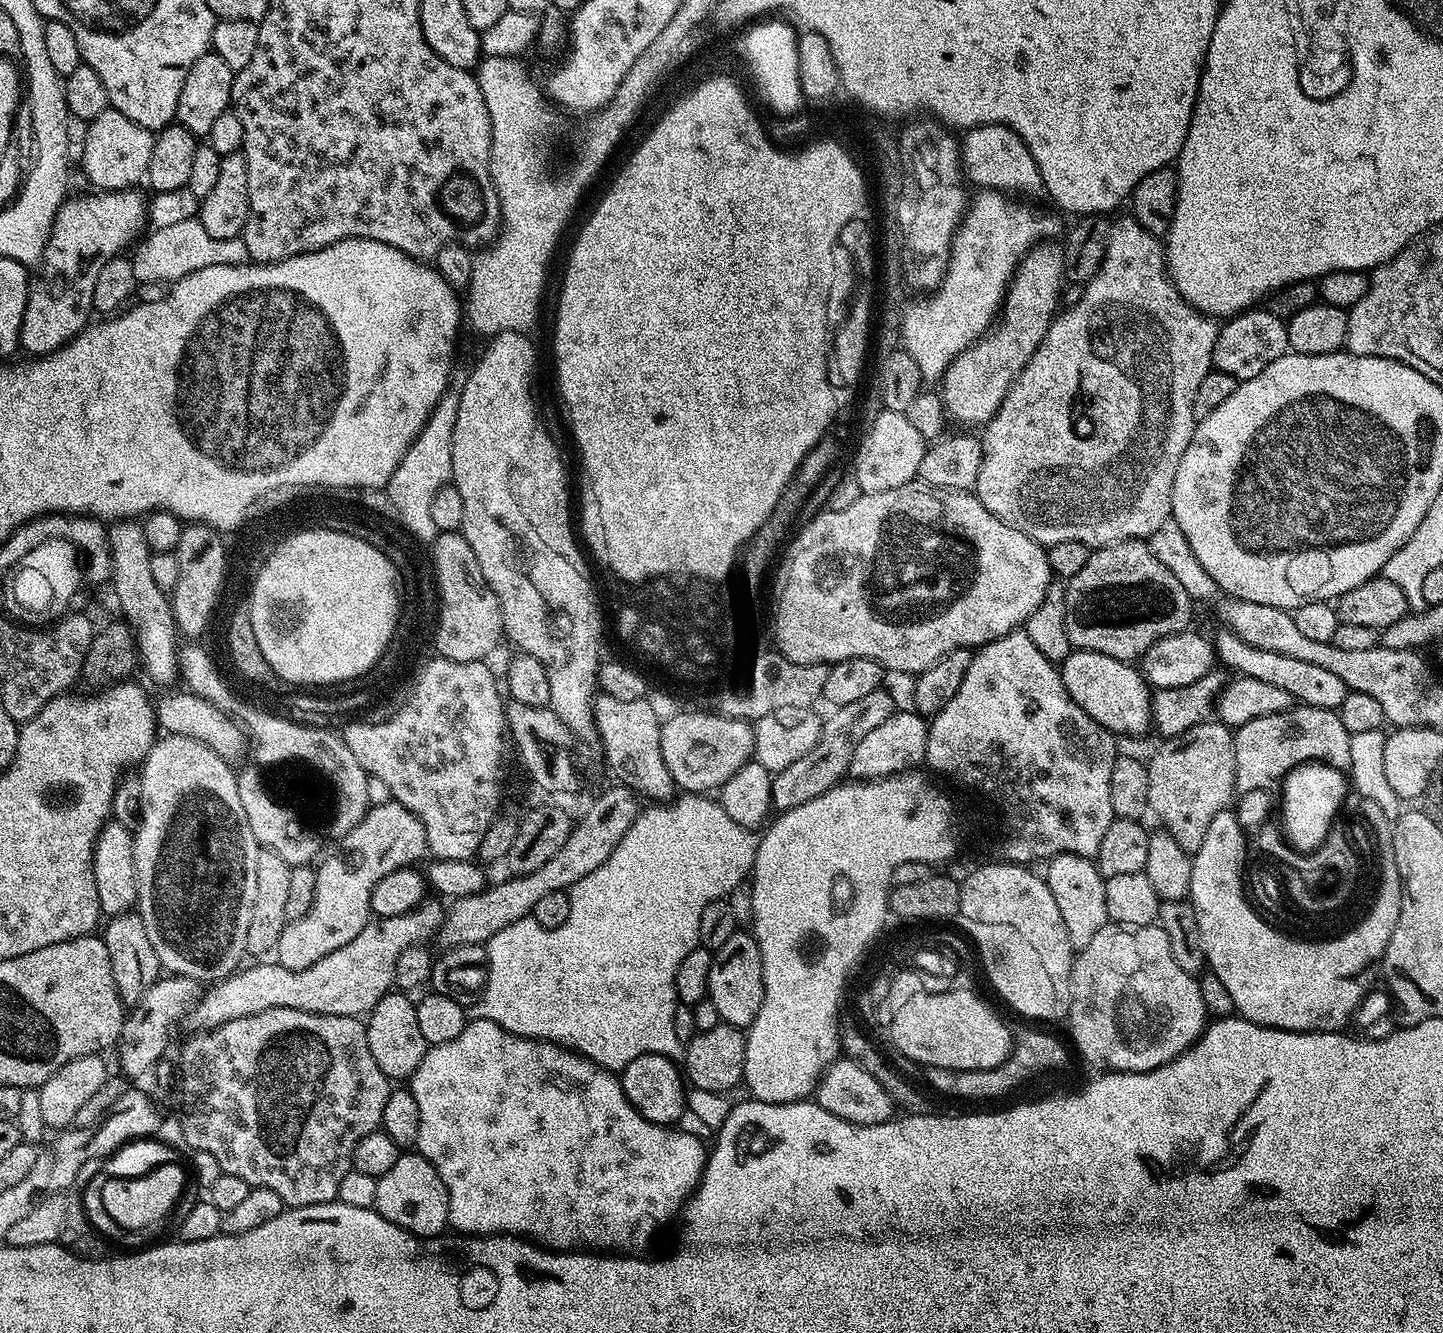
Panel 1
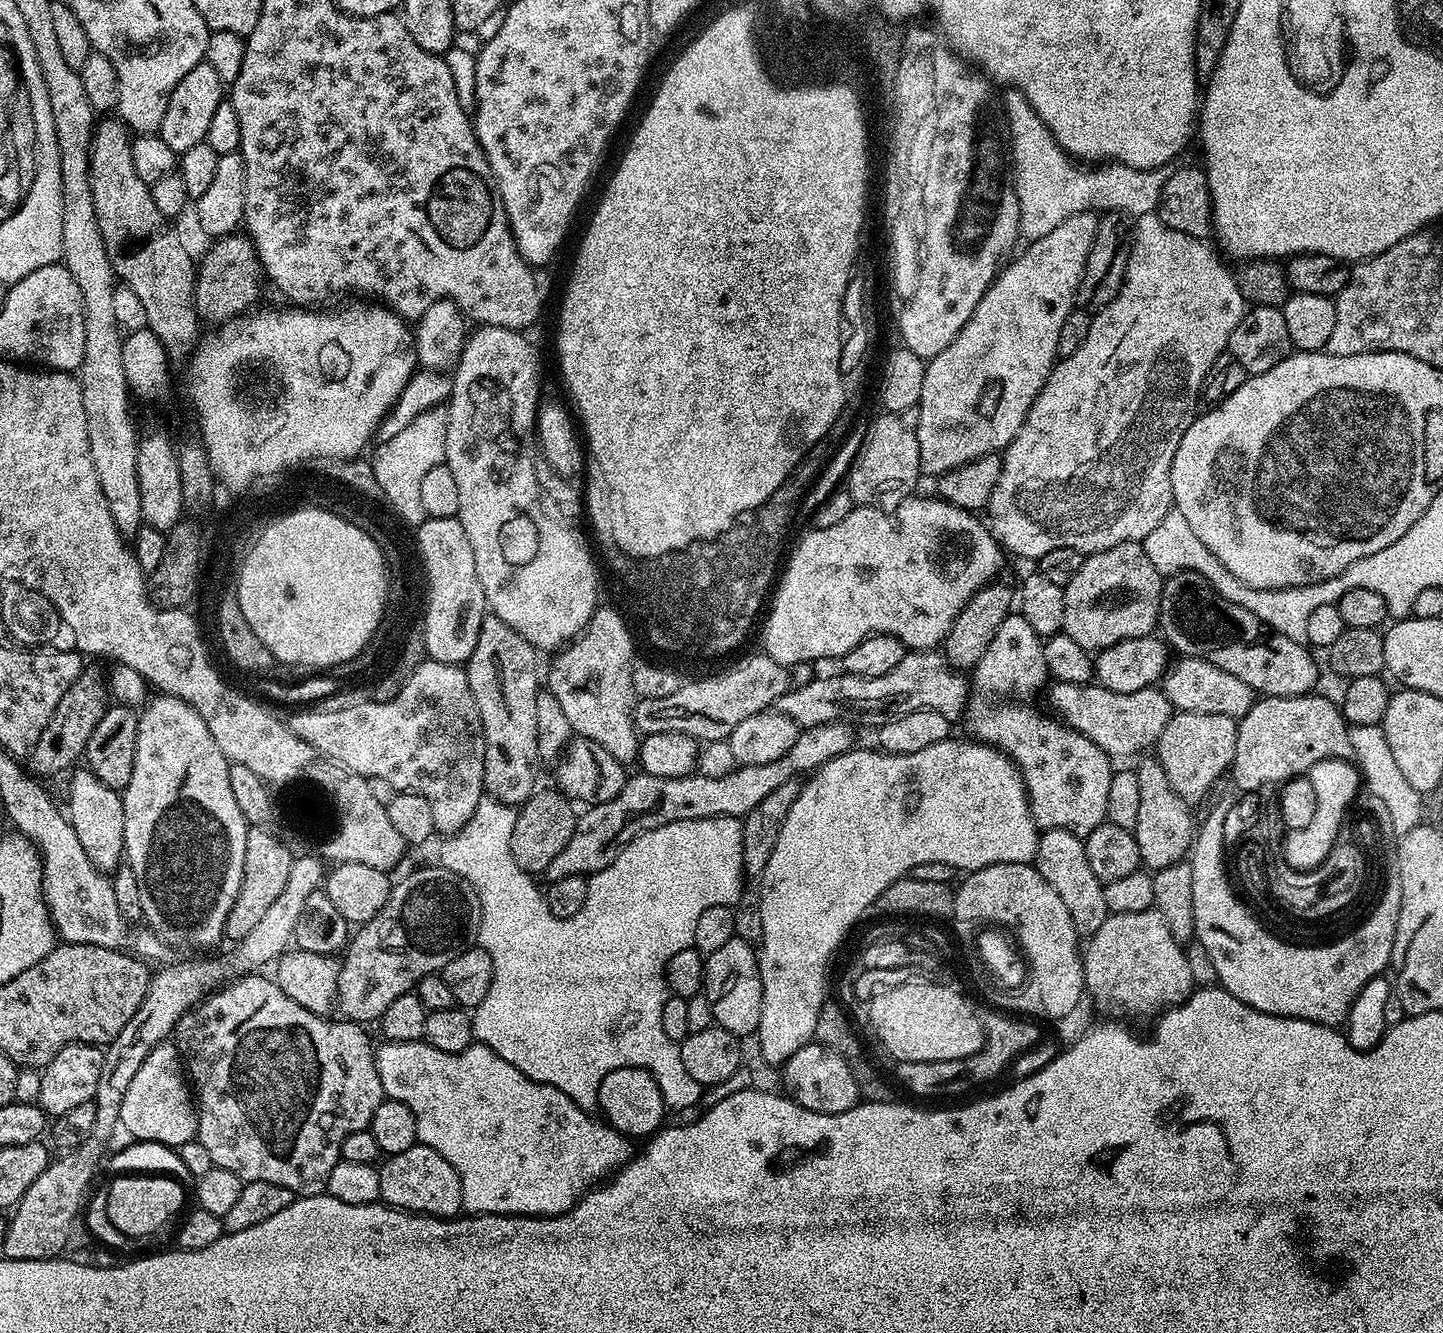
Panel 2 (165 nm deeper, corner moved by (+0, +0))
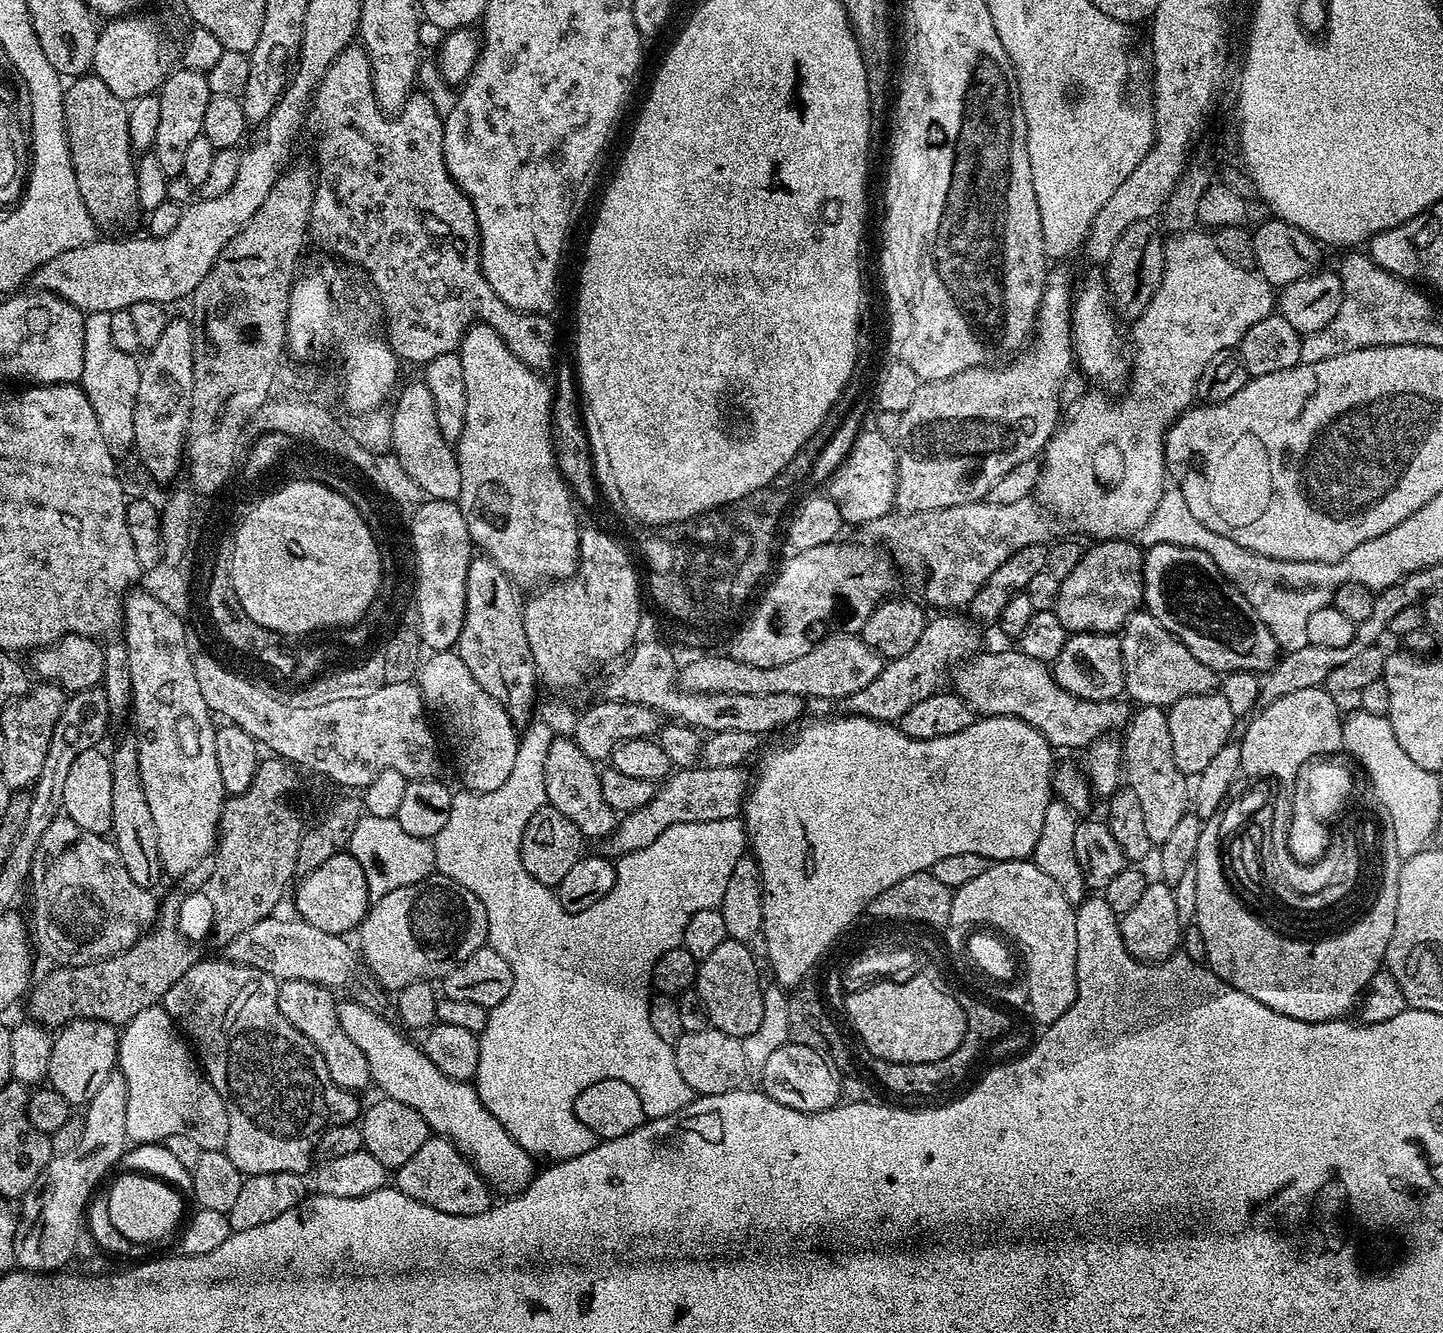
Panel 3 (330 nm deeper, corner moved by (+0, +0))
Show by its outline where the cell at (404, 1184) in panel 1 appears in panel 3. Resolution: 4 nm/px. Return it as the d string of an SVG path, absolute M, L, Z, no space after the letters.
M435 1134L429 1135L422 1147L401 1168L395 1169L394 1187L434 1210L442 1210L442 1214L482 1214L494 1203L492 1189L476 1173L475 1166L449 1140Z

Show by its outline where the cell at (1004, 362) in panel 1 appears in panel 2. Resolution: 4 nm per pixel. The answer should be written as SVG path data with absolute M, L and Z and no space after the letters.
M1095 212L1074 214L1074 218L1066 218L1066 222L1061 222L1055 230L1050 230L1050 234L1046 234L1046 238L1031 241L1027 245L1028 249L1020 257L1017 255L1015 259L1007 263L996 279L992 281L991 286L982 298L982 302L978 304L974 314L966 322L966 326L962 326L962 330L954 338L954 342L950 342L950 346L946 346L946 350L942 350L942 354L933 356L931 360L925 363L924 377L922 378L922 398L918 405L918 426L914 430L920 451L920 470L925 477L941 476L991 452L1003 453L1004 449L1008 447L1008 443L1018 434L1018 430L1022 430L1022 422L1026 422L1034 398L1038 398L1042 386L1048 381L1048 375L1058 363L1058 342L1065 335L1064 323L1067 322L1068 315L1071 314L1072 308L1077 307L1076 291L1082 282L1082 274L1086 270L1086 258L1090 258L1090 246L1094 246L1094 234L1098 230L1099 222L1100 216Z

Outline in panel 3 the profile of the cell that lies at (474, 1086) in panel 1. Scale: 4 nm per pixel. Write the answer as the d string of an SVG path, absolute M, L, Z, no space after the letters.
M344 998L336 1005L338 1020L342 1022L342 1030L354 1041L354 1046L366 1054L366 1062L370 1066L371 1083L381 1088L383 1095L390 1100L397 1100L410 1110L418 1110L435 1135L449 1140L457 1150L475 1166L476 1173L488 1183L493 1193L507 1198L517 1196L527 1188L529 1182L538 1171L537 1161L486 1110L486 1106L478 1098L475 1087L467 1080L446 1078L430 1058L426 1058L423 1047L411 1044L405 1033L395 1023L384 1020L381 1013L366 1010L359 1002Z

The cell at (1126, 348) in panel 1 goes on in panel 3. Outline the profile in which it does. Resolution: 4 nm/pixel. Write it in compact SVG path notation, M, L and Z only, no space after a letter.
M1207 231L1169 235L1164 242L1162 282L1154 298L1150 298L1150 306L1146 306L1140 317L1130 324L1130 344L1136 347L1136 357L1130 360L1132 381L1128 384L1128 393L1121 400L1111 400L1103 396L1103 391L1088 390L1067 413L1042 453L1040 478L1035 491L1039 503L1057 521L1065 520L1070 527L1093 536L1093 541L1135 537L1144 529L1146 522L1150 522L1150 514L1154 514L1158 498L1162 498L1166 487L1164 439L1172 423L1193 407L1198 378L1202 378L1206 362L1222 350L1236 348L1254 322L1262 322L1262 318L1273 315L1273 312L1272 285L1252 268L1234 266L1230 258L1225 258L1218 251L1215 239Z

